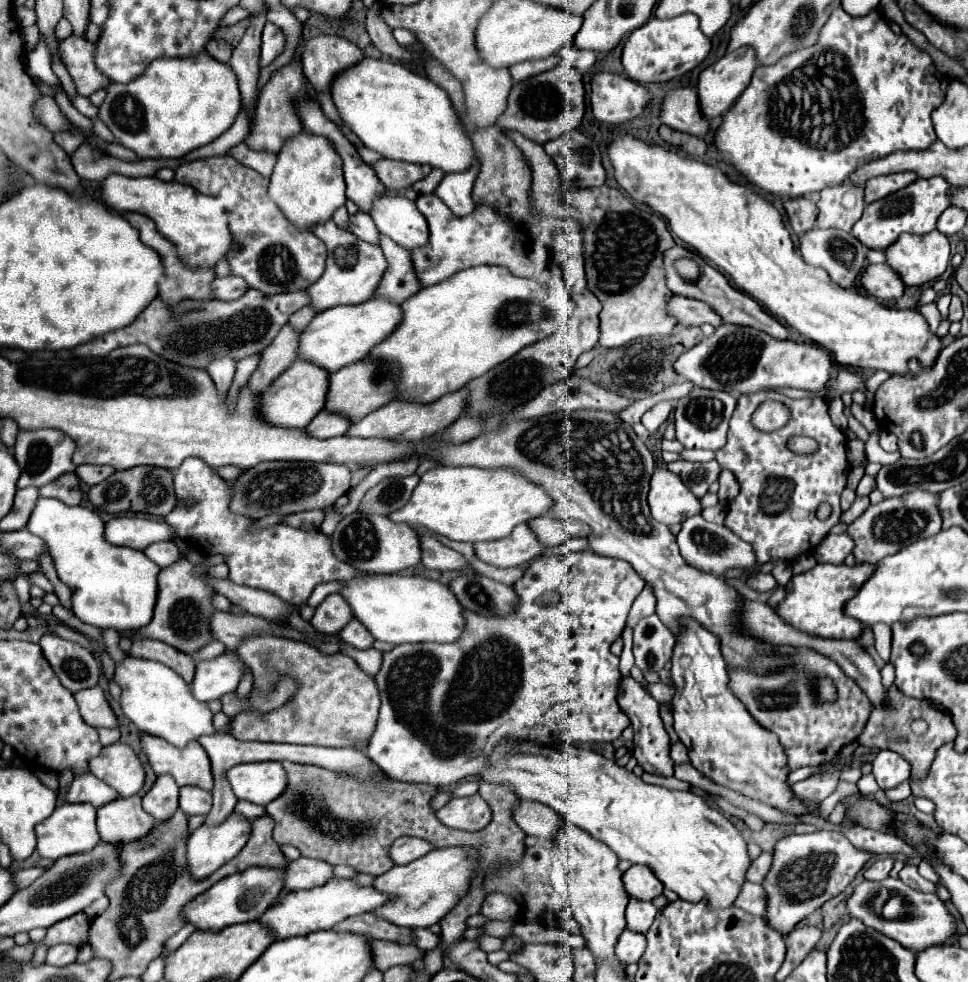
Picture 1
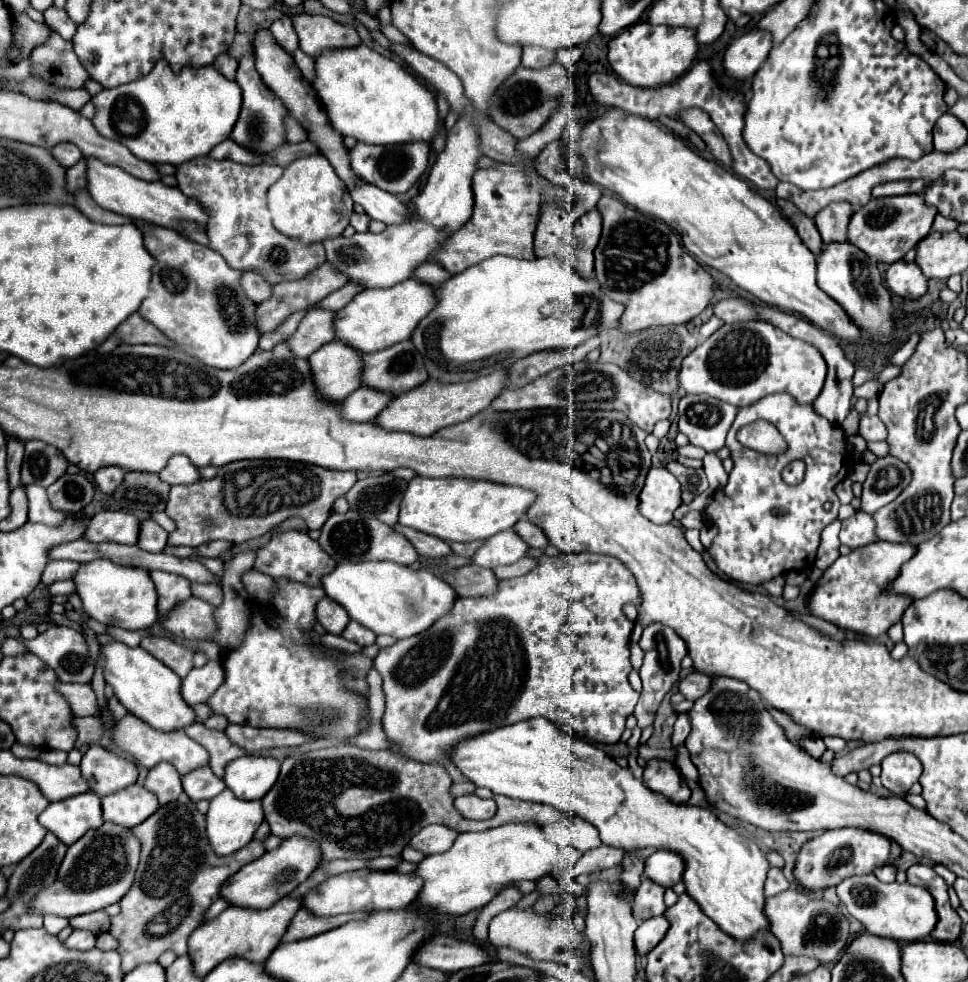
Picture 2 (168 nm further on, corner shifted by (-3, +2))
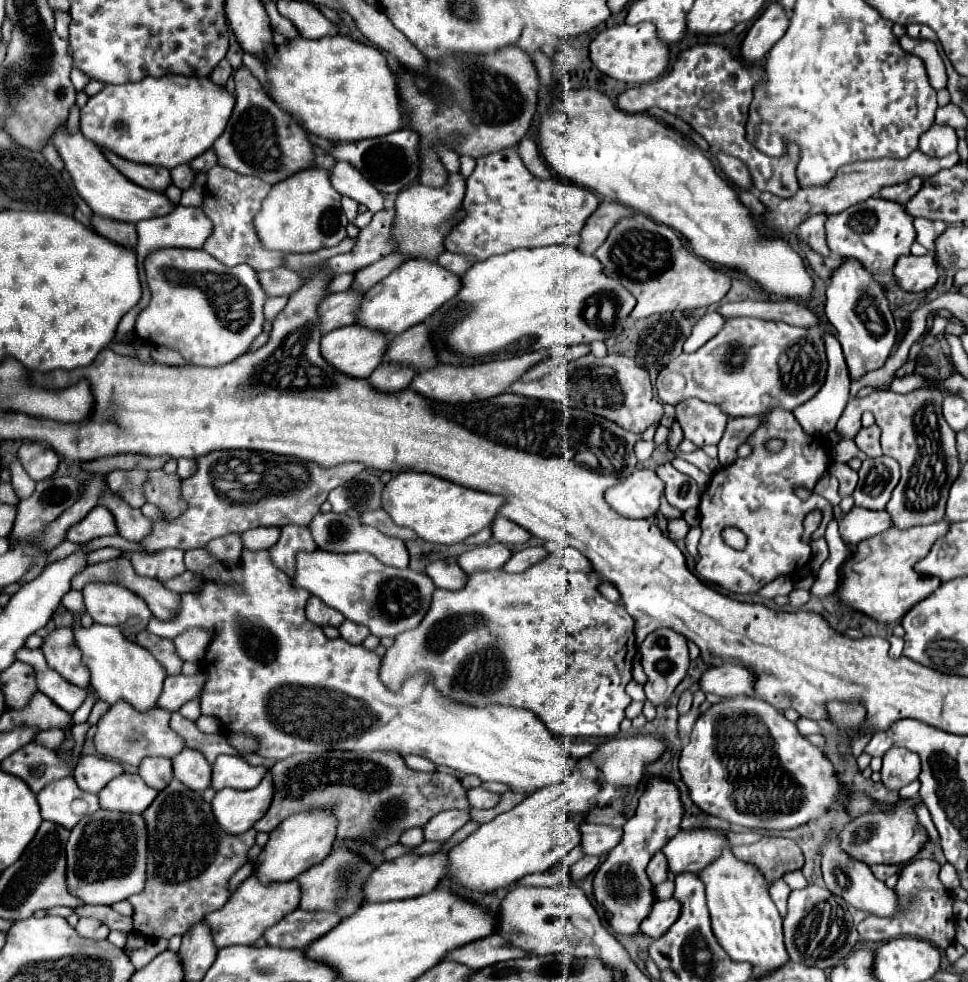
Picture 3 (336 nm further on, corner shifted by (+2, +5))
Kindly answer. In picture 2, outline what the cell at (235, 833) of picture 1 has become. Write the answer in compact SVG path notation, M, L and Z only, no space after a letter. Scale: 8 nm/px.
M228 788L224 792L220 792L216 798L212 798L210 810L206 814L206 836L208 836L208 842L210 842L212 850L216 852L216 856L228 856L228 854L234 854L236 850L244 848L254 838L262 820L264 820L264 812L262 812L262 806L258 800L256 802L240 800Z

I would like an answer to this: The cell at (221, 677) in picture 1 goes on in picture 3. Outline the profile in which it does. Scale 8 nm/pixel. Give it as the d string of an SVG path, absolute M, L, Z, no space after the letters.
M197 673L191 677L187 677L187 675L167 677L165 685L163 685L163 693L157 699L157 705L161 709L167 709L167 711L179 711L179 707L183 703L187 703L199 695L203 683L205 683L203 673Z

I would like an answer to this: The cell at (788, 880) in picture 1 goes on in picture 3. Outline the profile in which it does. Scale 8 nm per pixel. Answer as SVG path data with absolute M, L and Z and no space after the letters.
M899 799L889 809L891 813L873 811L873 813L865 813L865 815L853 819L841 831L843 851L847 851L849 855L855 855L855 859L859 859L867 865L875 865L875 863L901 865L901 863L911 861L929 839L925 827L919 823L917 813L915 813L919 803L921 803L921 799Z

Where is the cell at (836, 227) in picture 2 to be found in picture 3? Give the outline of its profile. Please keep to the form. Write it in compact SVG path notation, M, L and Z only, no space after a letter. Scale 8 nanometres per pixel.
M813 215L811 219L805 219L799 229L797 229L797 239L801 245L807 245L809 249L813 249L815 253L829 257L831 253L827 251L827 243L825 243L825 215Z

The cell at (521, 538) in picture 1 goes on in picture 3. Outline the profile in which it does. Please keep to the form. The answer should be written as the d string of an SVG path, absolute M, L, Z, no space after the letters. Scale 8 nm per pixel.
M485 543L485 545L477 545L469 551L465 551L463 555L457 557L459 567L463 567L463 571L467 575L477 573L477 571L493 571L493 569L501 569L511 557L511 551L507 545L503 543Z

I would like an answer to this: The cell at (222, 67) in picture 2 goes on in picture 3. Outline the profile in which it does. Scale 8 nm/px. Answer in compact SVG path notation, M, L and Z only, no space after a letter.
M223 59L223 61L221 61L221 63L219 63L215 69L213 69L213 73L211 73L211 81L223 87L223 85L229 81L231 73L233 73L233 69L231 69L229 61L227 61L227 59Z

